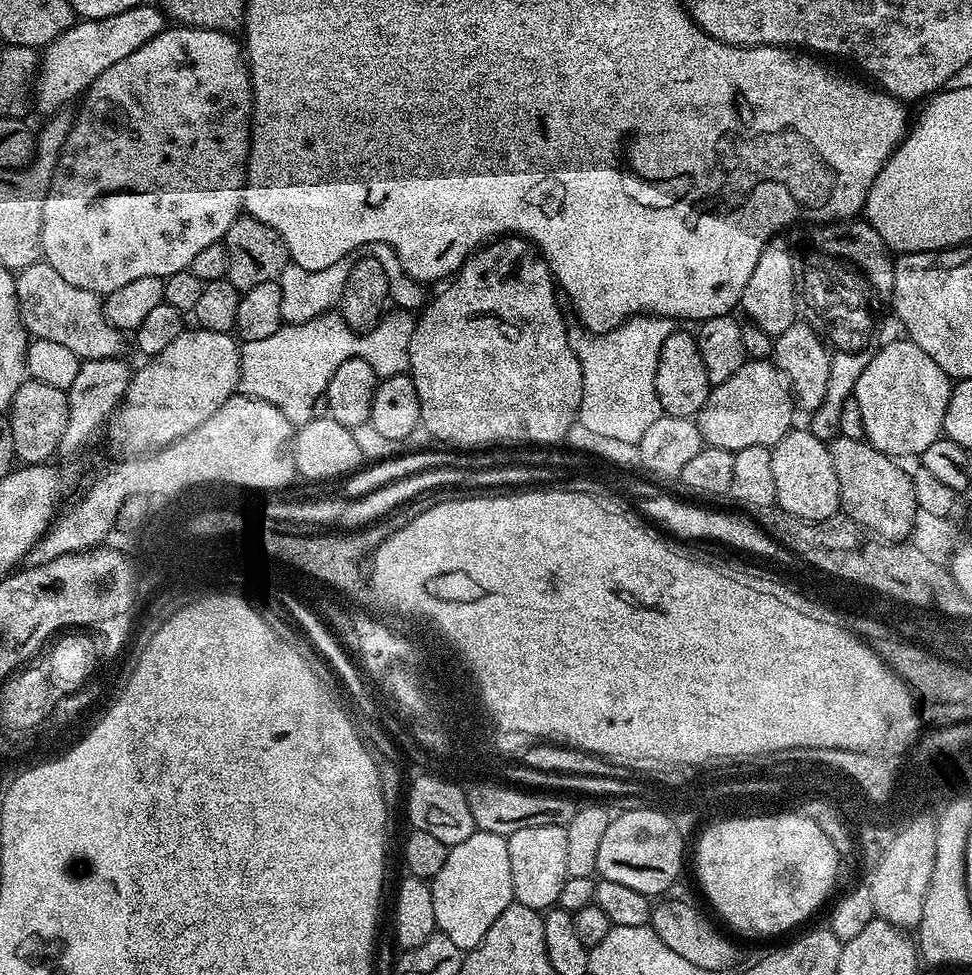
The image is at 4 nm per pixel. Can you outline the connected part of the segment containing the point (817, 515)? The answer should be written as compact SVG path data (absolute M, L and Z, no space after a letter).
M796 426L787 432L772 448L772 461L776 503L781 512L796 516L800 520L825 520L841 511L838 474L834 474L834 462L830 458L828 444L817 438L807 427Z

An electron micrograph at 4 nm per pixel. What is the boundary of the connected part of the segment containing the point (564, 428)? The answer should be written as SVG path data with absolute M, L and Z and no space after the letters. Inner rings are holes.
M533 253L520 255L520 270L502 272L502 282L494 282L496 286L488 286L476 278L476 286L470 286L466 280L466 265L460 267L458 275L447 285L441 296L436 296L428 304L424 313L419 313L416 329L408 343L408 372L414 382L414 390L418 390L420 403L420 423L423 431L428 431L436 440L445 440L445 445L455 446L460 450L476 450L481 446L553 446L559 440L563 441L577 423L582 402L582 366L574 354L568 341L569 325L564 324L564 316L560 313L560 300L558 285L552 278L543 257ZM512 294L522 296L526 302L512 302Z

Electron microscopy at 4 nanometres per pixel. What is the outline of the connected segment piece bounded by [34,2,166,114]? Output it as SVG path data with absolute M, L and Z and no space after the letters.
M142 2L110 18L81 19L70 30L54 38L54 42L43 49L38 60L38 71L34 77L34 108L43 114L61 111L76 95L79 97L87 93L90 85L106 70L110 70L114 62L122 62L126 54L134 54L138 46L146 46L150 38L166 27L165 13L157 5L156 8L148 2Z

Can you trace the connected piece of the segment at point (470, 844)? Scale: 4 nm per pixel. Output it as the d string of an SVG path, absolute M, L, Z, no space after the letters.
M477 830L474 834L470 834L470 838L466 838L466 842L451 845L446 862L442 864L442 870L432 877L430 887L434 898L434 918L437 929L442 934L446 934L446 938L450 938L454 946L465 950L478 947L482 938L486 938L486 930L494 926L498 914L502 914L502 910L506 910L514 902L507 839L498 834Z

